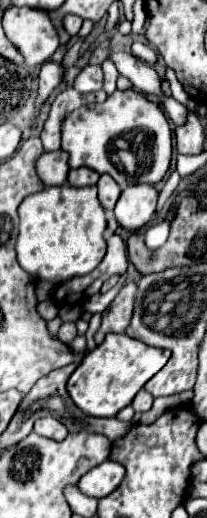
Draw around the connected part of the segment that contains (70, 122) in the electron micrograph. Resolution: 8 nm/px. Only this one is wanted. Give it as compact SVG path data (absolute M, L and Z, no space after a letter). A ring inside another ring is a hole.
M128 89L128 91L114 91L104 103L90 103L84 105L68 115L64 115L62 119L62 149L70 155L68 165L72 169L76 167L90 167L96 173L104 175L108 173L120 187L126 187L130 181L124 173L120 173L108 157L108 143L110 139L132 131L132 129L142 129L144 133L150 133L152 137L152 165L150 171L140 175L140 183L150 183L156 185L164 179L168 167L170 167L170 159L172 159L172 131L170 131L170 123L162 111L162 107L158 103L148 101L142 93Z

